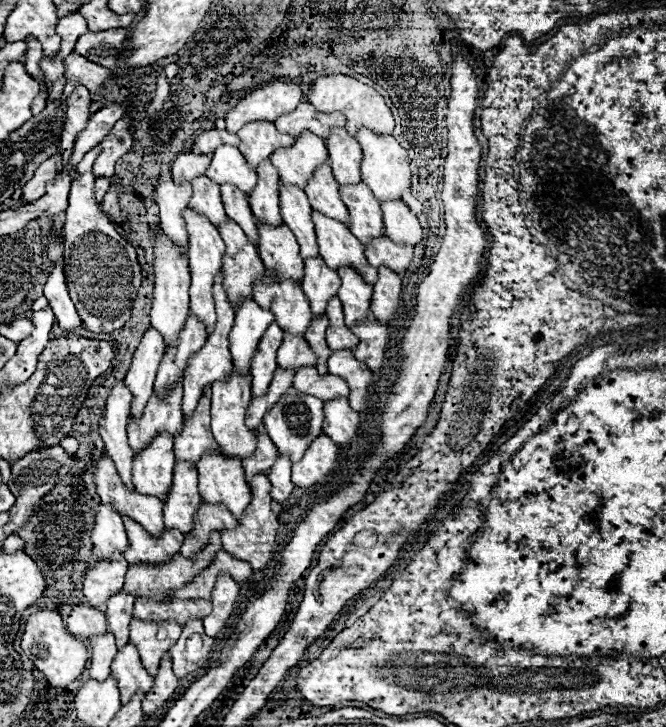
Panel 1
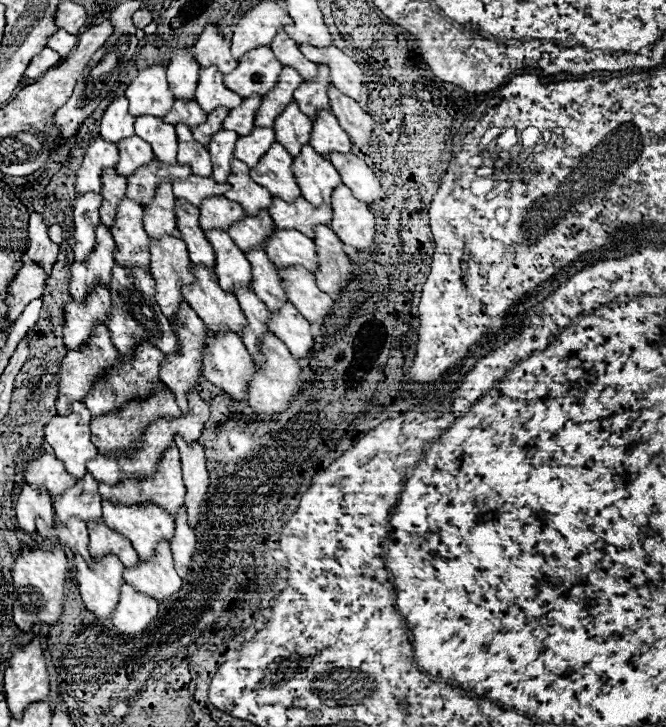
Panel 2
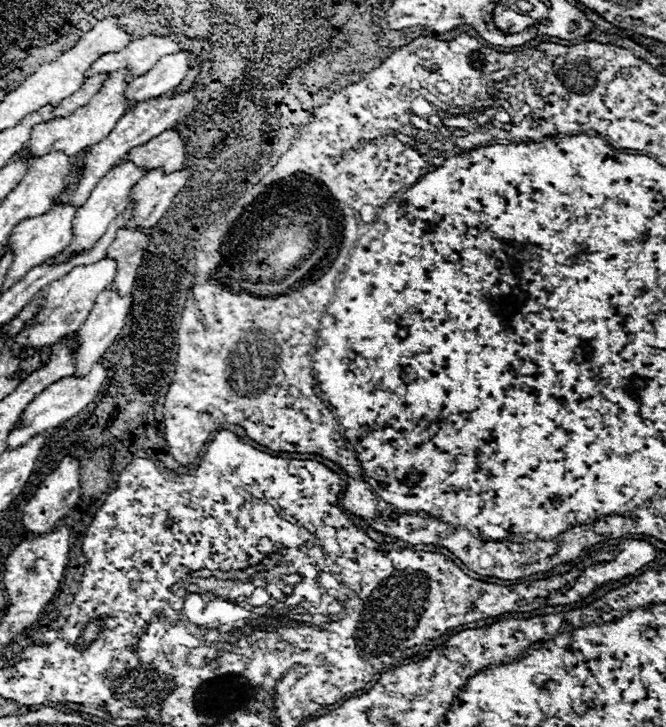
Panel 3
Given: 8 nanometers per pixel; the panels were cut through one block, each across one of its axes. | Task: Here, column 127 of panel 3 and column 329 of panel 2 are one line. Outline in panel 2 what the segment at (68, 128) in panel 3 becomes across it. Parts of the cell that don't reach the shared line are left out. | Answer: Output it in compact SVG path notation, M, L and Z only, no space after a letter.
M320 64L318 76L314 80L304 80L302 86L294 92L294 100L310 120L314 120L320 110L328 110L330 102L328 88L330 88L330 70L324 64Z

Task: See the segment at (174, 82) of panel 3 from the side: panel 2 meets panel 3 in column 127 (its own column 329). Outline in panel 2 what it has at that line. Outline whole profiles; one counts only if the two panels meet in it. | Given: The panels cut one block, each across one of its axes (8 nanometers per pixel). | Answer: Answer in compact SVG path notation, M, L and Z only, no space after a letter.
M330 86L330 110L338 118L340 126L348 132L356 148L362 148L370 144L374 136L374 120L360 108L360 104L348 96L344 96L340 90Z

